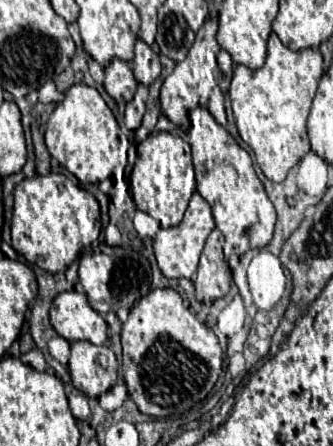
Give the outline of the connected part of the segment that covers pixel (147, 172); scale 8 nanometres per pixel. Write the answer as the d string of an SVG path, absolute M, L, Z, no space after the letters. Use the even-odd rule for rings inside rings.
M153 133L139 143L137 153L139 157L129 175L129 187L137 209L145 211L155 221L159 221L163 229L181 223L187 203L195 191L195 173L189 145L179 135Z

